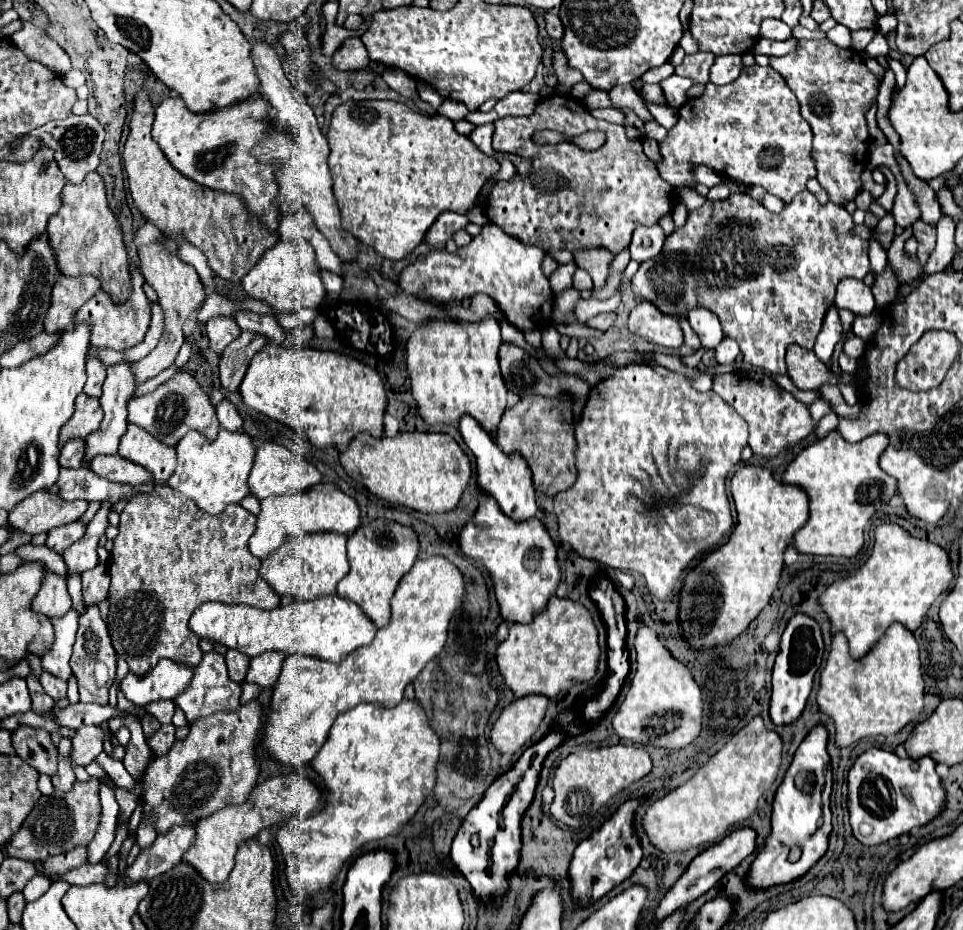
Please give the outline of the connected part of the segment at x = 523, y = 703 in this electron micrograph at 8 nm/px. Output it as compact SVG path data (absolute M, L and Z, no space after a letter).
M524 696L502 710L490 730L490 742L500 754L518 752L538 730L548 700L544 696Z

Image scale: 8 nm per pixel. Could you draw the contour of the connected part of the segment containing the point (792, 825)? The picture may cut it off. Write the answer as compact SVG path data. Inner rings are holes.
M816 726L800 744L794 760L776 790L772 804L772 832L766 838L756 860L750 864L746 874L746 884L754 890L768 890L772 886L794 882L808 874L808 870L826 854L828 836L832 832L832 812L830 812L830 792L832 792L832 768L830 756L826 752L828 732L824 726ZM802 844L804 852L800 862L788 862L790 848Z

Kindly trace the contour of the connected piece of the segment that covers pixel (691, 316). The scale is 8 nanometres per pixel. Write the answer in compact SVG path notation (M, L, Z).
M694 308L692 312L688 312L688 322L698 334L702 346L708 350L714 350L716 344L720 344L720 340L724 338L720 320L716 320L716 314L708 312L706 308Z

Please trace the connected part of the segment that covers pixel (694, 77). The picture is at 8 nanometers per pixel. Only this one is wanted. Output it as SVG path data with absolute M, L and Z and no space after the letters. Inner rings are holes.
M708 52L686 54L682 64L676 66L676 74L690 78L694 84L708 84L708 70L712 62L714 62L714 56Z

